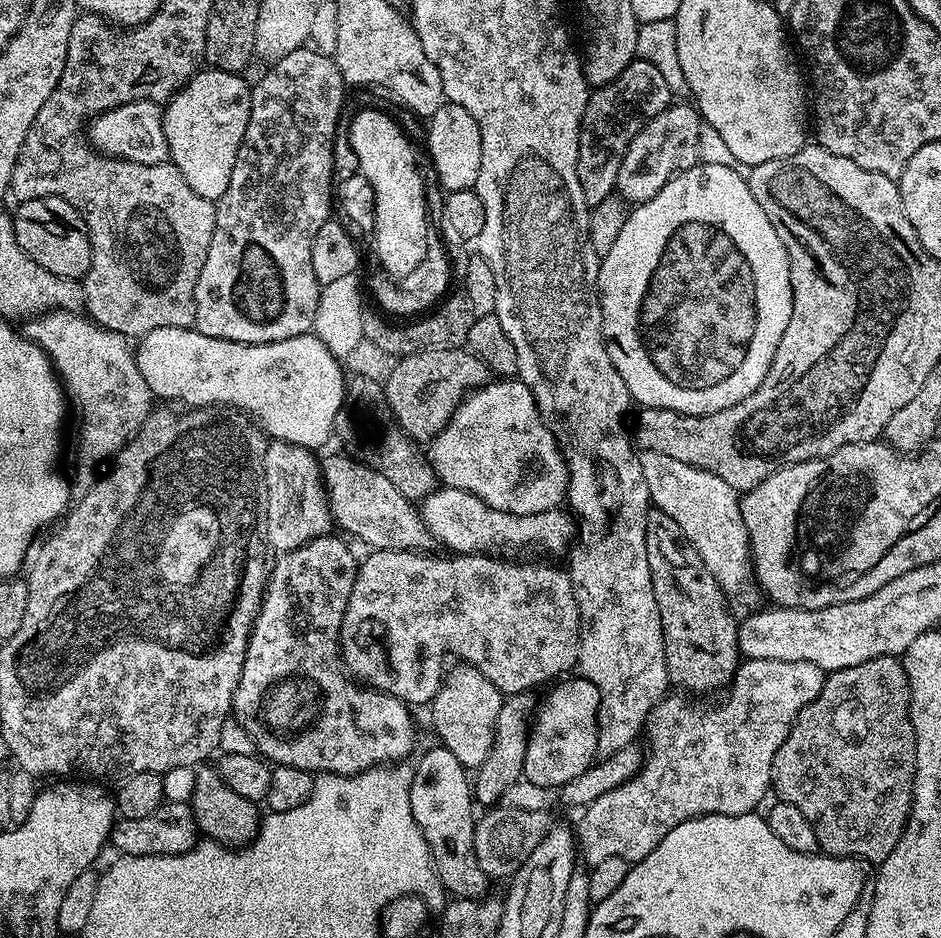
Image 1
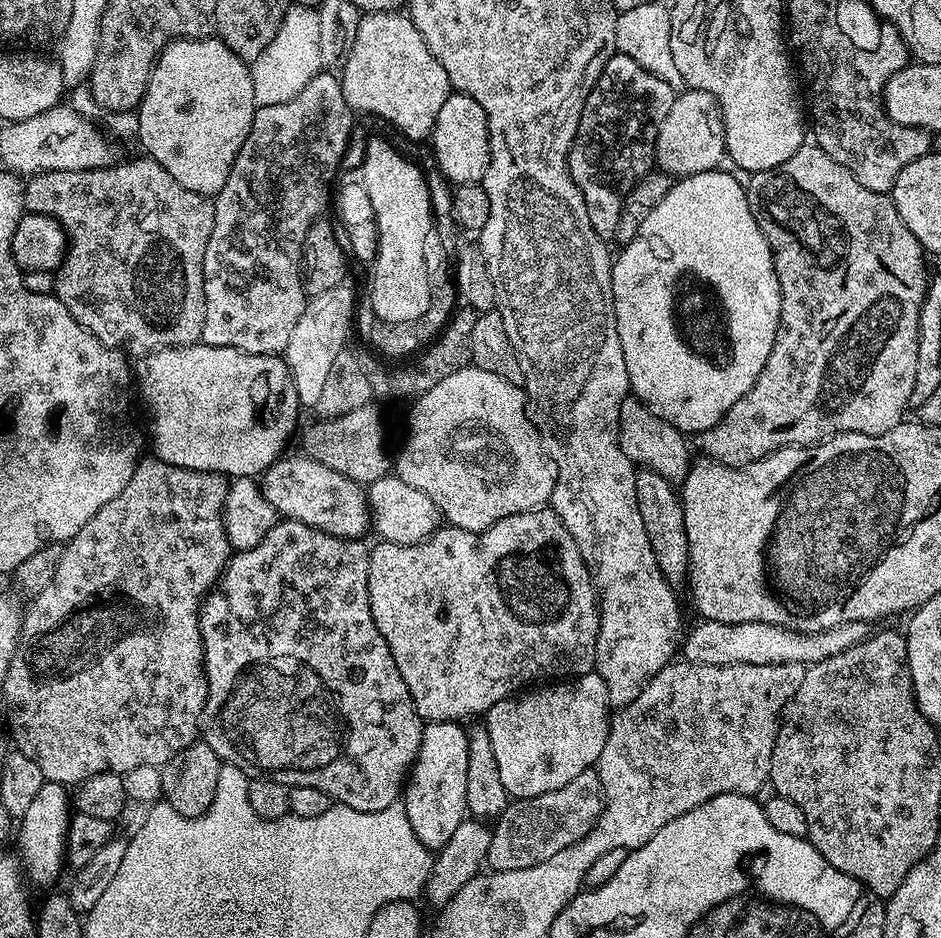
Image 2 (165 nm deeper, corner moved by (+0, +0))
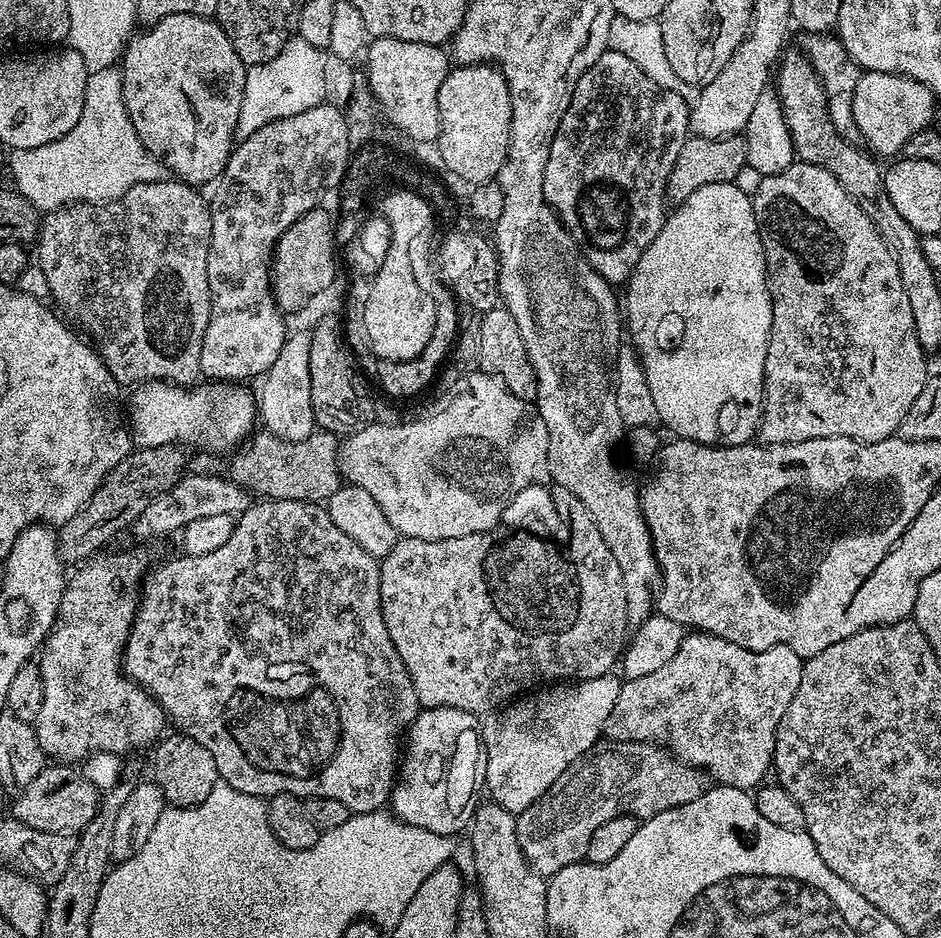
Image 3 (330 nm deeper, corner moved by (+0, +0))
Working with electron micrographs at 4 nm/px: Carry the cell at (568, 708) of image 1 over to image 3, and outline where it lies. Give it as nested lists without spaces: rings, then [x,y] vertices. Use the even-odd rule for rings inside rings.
[[[616,674],[575,682],[556,682],[551,686],[541,687],[531,694],[521,695],[495,709],[491,714],[485,715],[480,736],[484,740],[486,754],[484,784],[486,792],[488,788],[489,794],[492,795],[489,797],[506,810],[517,814],[526,810],[526,806],[538,802],[538,798],[542,798],[542,794],[546,794],[546,790],[554,786],[556,779],[575,760],[579,760],[600,743],[604,736],[606,718],[610,718],[610,710],[614,710],[614,702],[618,702],[621,683],[621,677]]]

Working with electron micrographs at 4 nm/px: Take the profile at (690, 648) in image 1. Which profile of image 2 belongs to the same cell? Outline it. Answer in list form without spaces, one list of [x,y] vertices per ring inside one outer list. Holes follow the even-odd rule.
[[[640,468],[636,474],[634,490],[638,494],[638,514],[642,514],[642,526],[646,526],[646,538],[654,550],[654,558],[666,578],[673,586],[680,586],[688,579],[688,539],[684,521],[684,505],[673,481],[654,474],[654,470]]]

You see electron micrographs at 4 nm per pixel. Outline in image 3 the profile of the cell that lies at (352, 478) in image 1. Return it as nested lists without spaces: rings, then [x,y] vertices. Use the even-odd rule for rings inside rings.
[[[189,471],[166,494],[154,498],[146,510],[132,523],[130,532],[140,540],[152,540],[155,536],[168,536],[171,532],[179,533],[190,522],[198,518],[207,518],[218,514],[230,514],[233,518],[244,515],[244,511],[254,503],[253,493],[228,479],[227,475],[207,476],[204,472]]]

